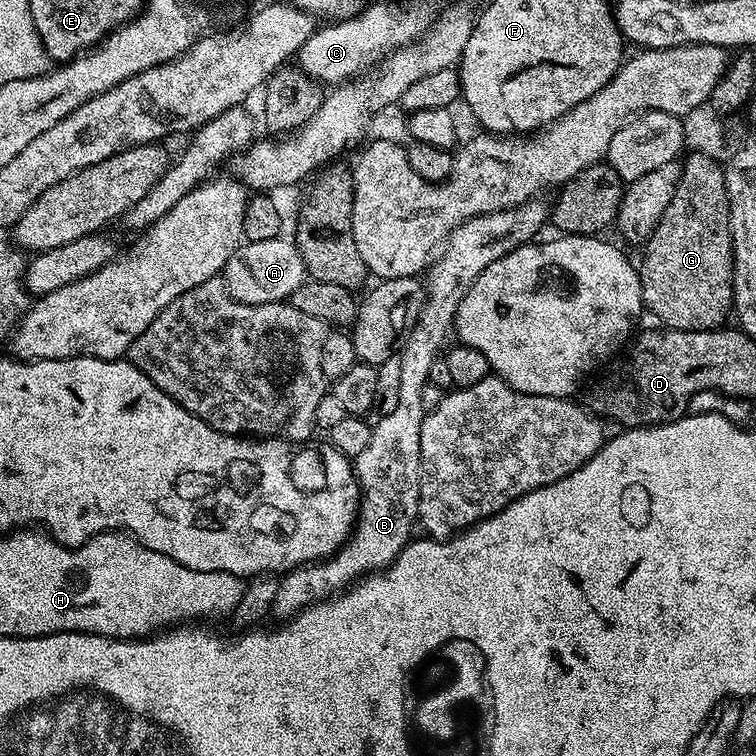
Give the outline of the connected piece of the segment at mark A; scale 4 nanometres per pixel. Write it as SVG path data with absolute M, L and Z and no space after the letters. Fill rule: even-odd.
M279 236L263 242L247 241L227 260L222 279L236 301L244 305L264 305L287 301L307 279L305 263L293 239Z

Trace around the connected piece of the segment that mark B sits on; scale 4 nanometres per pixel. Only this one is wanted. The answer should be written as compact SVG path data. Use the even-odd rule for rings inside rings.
M533 198L516 208L506 208L502 212L487 212L470 218L458 225L444 241L438 255L426 269L428 280L426 279L424 290L424 305L420 308L418 318L408 329L405 342L398 353L402 366L394 410L390 414L379 417L372 424L370 442L366 446L366 450L362 450L362 454L358 454L354 458L356 480L360 483L360 510L356 518L356 527L352 529L352 535L348 537L347 542L333 556L328 556L324 560L313 560L311 564L303 564L302 567L294 568L291 572L283 573L279 577L277 594L274 596L271 609L275 615L280 615L280 618L291 618L308 605L343 592L361 576L387 568L393 558L413 539L412 524L414 528L418 520L416 511L420 501L420 439L422 438L422 422L426 415L422 408L422 390L429 383L430 366L434 363L434 358L445 351L444 339L453 331L462 298L468 293L470 286L478 278L478 274L482 274L482 270L486 270L486 266L490 266L490 262L498 262L498 258L502 258L513 248L519 248L520 245L529 243L535 237L532 235L543 224L547 225L549 220L549 205L547 203L544 205L540 198Z

